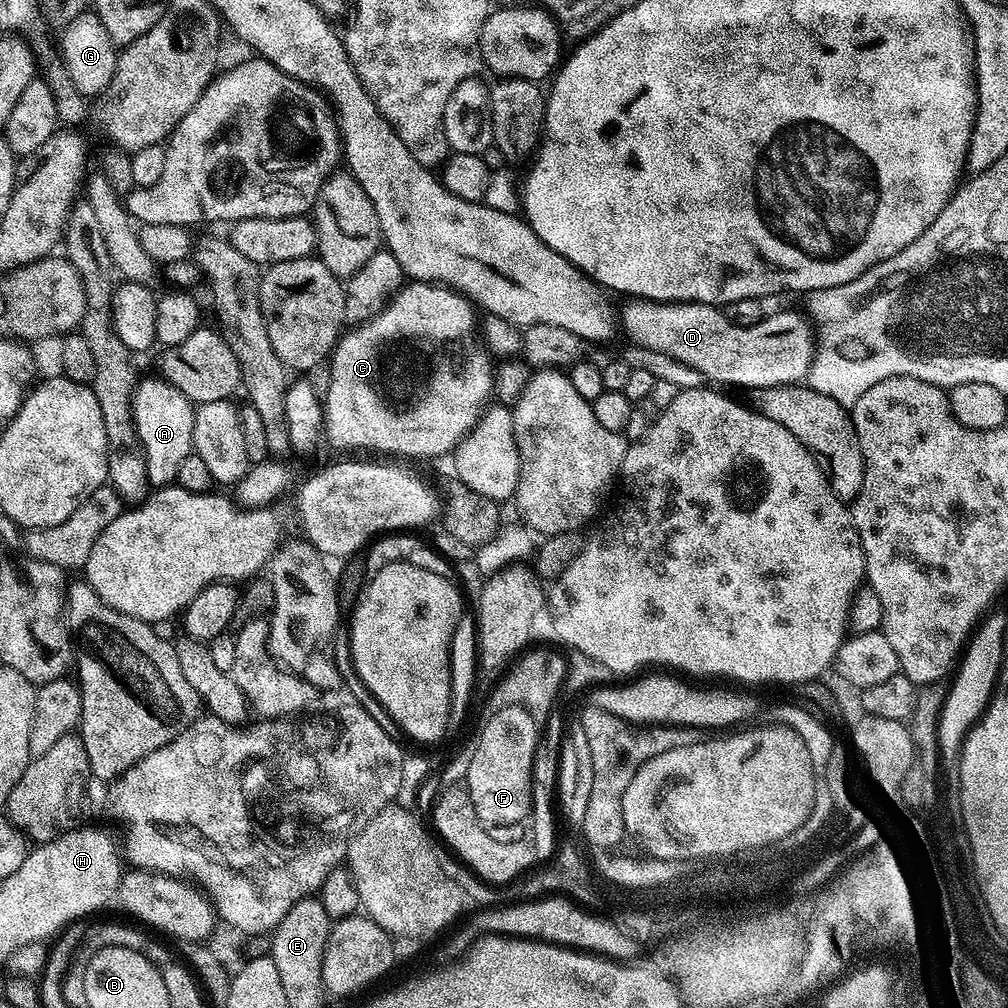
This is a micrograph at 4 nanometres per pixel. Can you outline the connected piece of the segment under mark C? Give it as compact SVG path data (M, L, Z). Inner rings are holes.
M408 282L400 291L388 301L380 312L361 324L349 327L336 342L332 355L327 361L328 389L323 389L322 403L324 406L324 435L332 448L337 448L337 453L352 454L355 448L361 448L364 454L379 454L384 458L400 458L396 456L409 456L412 460L432 460L435 456L447 457L455 449L460 440L468 433L480 419L482 413L489 407L493 399L493 373L494 356L486 347L481 333L478 331L477 309L467 296L459 293L454 288L449 288L439 282Z

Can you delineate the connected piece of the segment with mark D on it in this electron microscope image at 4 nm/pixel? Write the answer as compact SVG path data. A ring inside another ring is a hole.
M629 299L625 308L621 307L618 312L618 324L621 329L628 331L628 336L632 339L633 345L649 348L650 350L658 350L658 354L666 354L670 358L674 358L678 362L684 362L686 366L694 366L694 370L698 370L704 375L705 381L711 382L713 385L733 384L736 388L752 388L751 390L759 390L762 388L783 388L785 386L796 386L807 377L810 366L812 365L812 353L814 351L814 340L810 335L810 324L803 315L800 316L796 312L772 312L769 311L763 320L759 320L754 326L738 326L732 324L725 318L723 311L719 307L710 304L660 304L656 300L637 300Z

